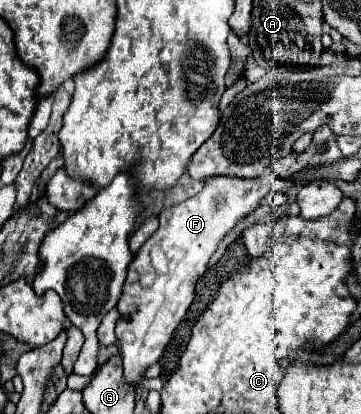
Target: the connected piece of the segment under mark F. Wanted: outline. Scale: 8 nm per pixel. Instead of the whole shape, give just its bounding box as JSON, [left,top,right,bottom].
[115,169,291,387]

